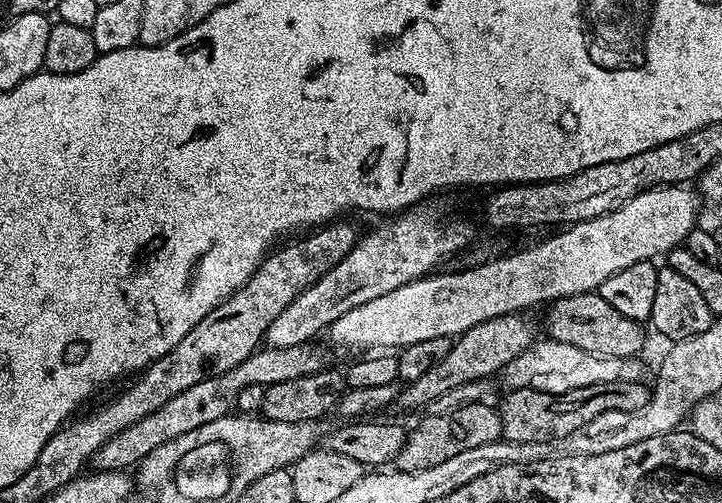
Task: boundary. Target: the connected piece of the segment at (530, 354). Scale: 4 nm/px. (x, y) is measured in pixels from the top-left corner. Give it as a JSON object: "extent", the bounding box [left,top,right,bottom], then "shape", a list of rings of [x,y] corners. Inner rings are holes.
{"extent":[502,338,645,398],"shape":[[[540,338],[504,367],[502,378],[505,389],[508,390],[533,388],[546,393],[549,398],[568,398],[578,390],[599,384],[609,384],[619,380],[641,382],[645,379],[642,361],[643,359],[634,356],[614,358],[614,354],[590,354],[590,350],[578,350],[578,346],[570,346],[570,342]]]}

